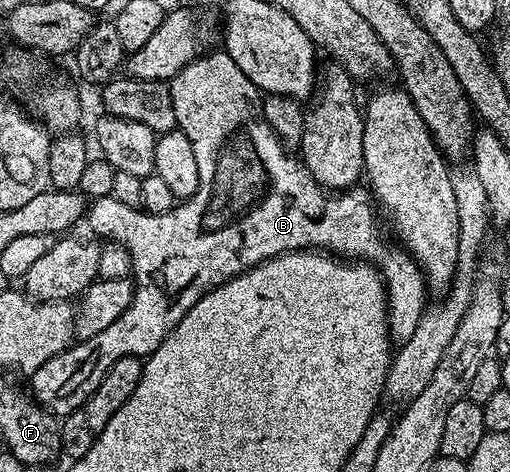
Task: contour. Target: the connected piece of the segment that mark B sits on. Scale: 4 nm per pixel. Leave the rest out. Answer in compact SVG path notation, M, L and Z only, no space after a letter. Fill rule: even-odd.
M225 50L213 51L199 55L184 69L180 69L174 79L169 80L172 105L176 109L177 130L183 131L188 141L192 141L192 149L196 153L198 191L188 199L181 200L168 213L159 215L124 213L122 203L116 201L113 195L100 197L87 206L84 223L90 226L91 233L103 235L103 240L120 244L130 256L134 296L130 307L124 309L124 313L116 317L116 321L112 321L104 333L96 333L96 337L75 342L56 357L44 361L44 365L40 365L40 369L29 376L29 390L33 398L55 416L68 416L77 407L84 405L84 401L92 397L100 381L104 381L110 367L116 365L120 357L151 355L160 341L164 341L164 337L176 329L184 313L188 313L188 309L192 309L192 305L196 305L196 301L200 301L200 297L204 297L212 288L251 271L265 259L273 259L287 251L325 249L343 260L367 261L372 265L383 265L391 258L390 272L385 272L384 282L390 337L395 344L406 343L408 337L416 333L416 325L420 325L422 316L428 310L426 274L413 256L402 251L394 255L393 249L382 240L382 231L378 228L379 212L369 190L365 186L355 185L341 193L331 193L315 181L312 173L308 173L301 158L289 159L286 156L289 155L287 148L271 131L268 121L264 121L260 92L254 82L238 68L236 61L232 61Z

